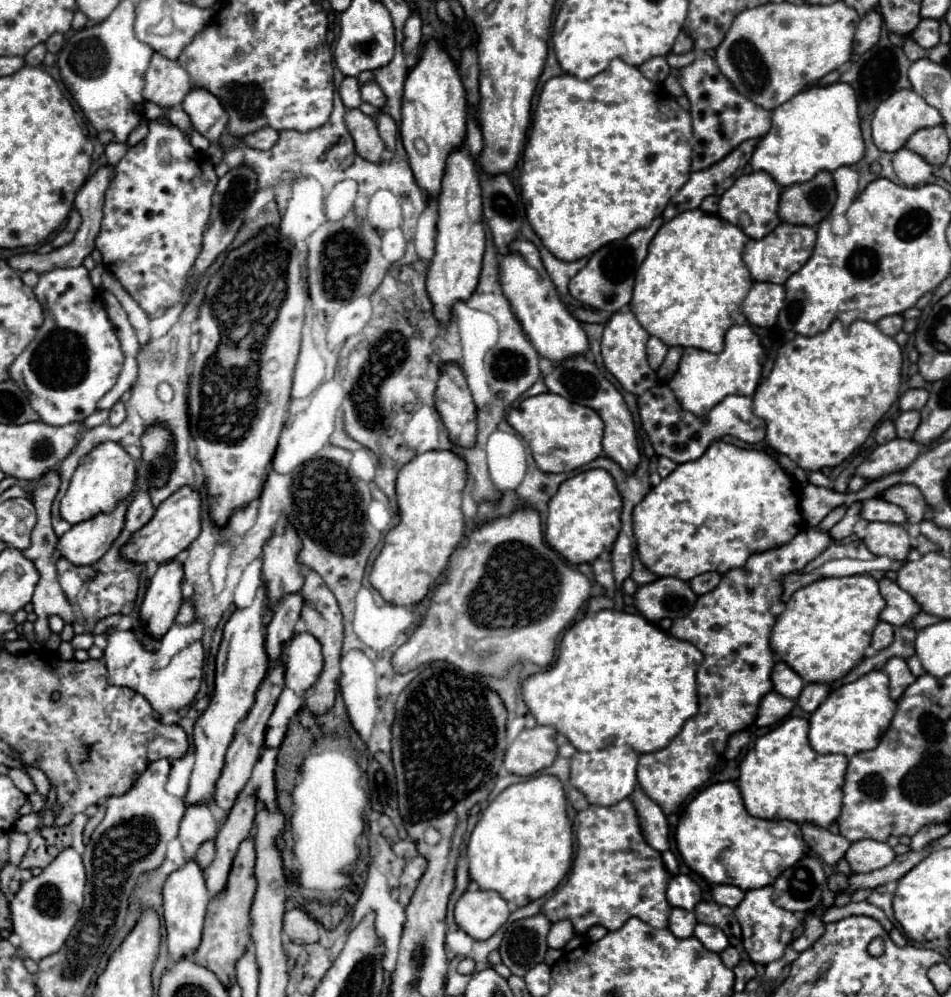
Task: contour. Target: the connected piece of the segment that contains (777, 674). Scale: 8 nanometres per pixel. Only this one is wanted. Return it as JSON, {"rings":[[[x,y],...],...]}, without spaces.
{"rings":[[[776,663],[774,665],[772,683],[774,683],[774,691],[784,695],[784,697],[788,697],[788,699],[796,699],[800,695],[800,689],[804,687],[804,681],[800,679],[800,675],[796,675],[784,663]]]}

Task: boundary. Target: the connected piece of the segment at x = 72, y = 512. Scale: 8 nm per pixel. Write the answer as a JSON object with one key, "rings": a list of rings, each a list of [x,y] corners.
{"rings":[[[112,441],[100,443],[96,449],[92,449],[92,453],[88,453],[88,457],[84,457],[84,461],[74,471],[70,487],[60,501],[60,515],[70,525],[76,525],[86,519],[92,519],[98,513],[112,513],[120,501],[130,497],[134,487],[136,467],[132,457]]]}

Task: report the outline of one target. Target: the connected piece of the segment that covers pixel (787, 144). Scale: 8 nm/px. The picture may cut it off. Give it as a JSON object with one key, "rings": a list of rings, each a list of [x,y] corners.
{"rings":[[[834,83],[828,87],[816,87],[816,85],[808,87],[796,97],[792,97],[792,101],[786,101],[784,105],[774,109],[772,129],[758,143],[750,165],[754,171],[766,171],[768,175],[772,175],[778,185],[788,187],[810,181],[818,171],[834,171],[844,165],[854,165],[862,159],[862,155],[864,155],[864,141],[860,133],[856,95],[852,93],[850,85]]]}

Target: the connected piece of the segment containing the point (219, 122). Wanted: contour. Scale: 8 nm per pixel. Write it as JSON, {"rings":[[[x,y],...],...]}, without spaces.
{"rings":[[[192,89],[182,101],[182,109],[188,113],[194,131],[204,135],[212,143],[220,139],[226,127],[228,115],[224,113],[224,107],[220,105],[220,101],[212,97],[212,93],[204,89]]]}

